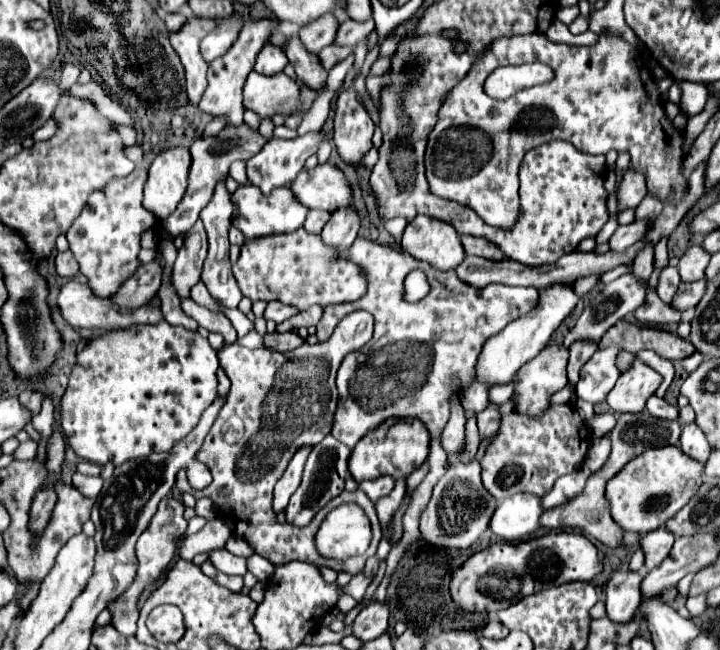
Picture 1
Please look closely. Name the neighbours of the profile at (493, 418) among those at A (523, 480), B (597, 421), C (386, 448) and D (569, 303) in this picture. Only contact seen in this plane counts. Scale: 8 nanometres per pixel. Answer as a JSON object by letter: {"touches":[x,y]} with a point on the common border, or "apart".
{"A":{"touches":[498,424]},"B":"apart","C":"apart","D":{"touches":[484,408]}}

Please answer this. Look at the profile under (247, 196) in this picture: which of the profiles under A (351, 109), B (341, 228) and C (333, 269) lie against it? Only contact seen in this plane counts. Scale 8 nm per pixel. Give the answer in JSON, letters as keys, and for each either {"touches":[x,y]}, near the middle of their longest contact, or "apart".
{"A":"apart","B":"apart","C":{"touches":[273,234]}}

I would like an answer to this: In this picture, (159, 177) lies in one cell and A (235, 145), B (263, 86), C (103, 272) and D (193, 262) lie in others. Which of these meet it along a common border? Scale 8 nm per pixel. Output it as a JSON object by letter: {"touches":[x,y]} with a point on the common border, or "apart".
{"A":{"touches":[186,185]},"B":"apart","C":{"touches":[142,200]},"D":"apart"}

